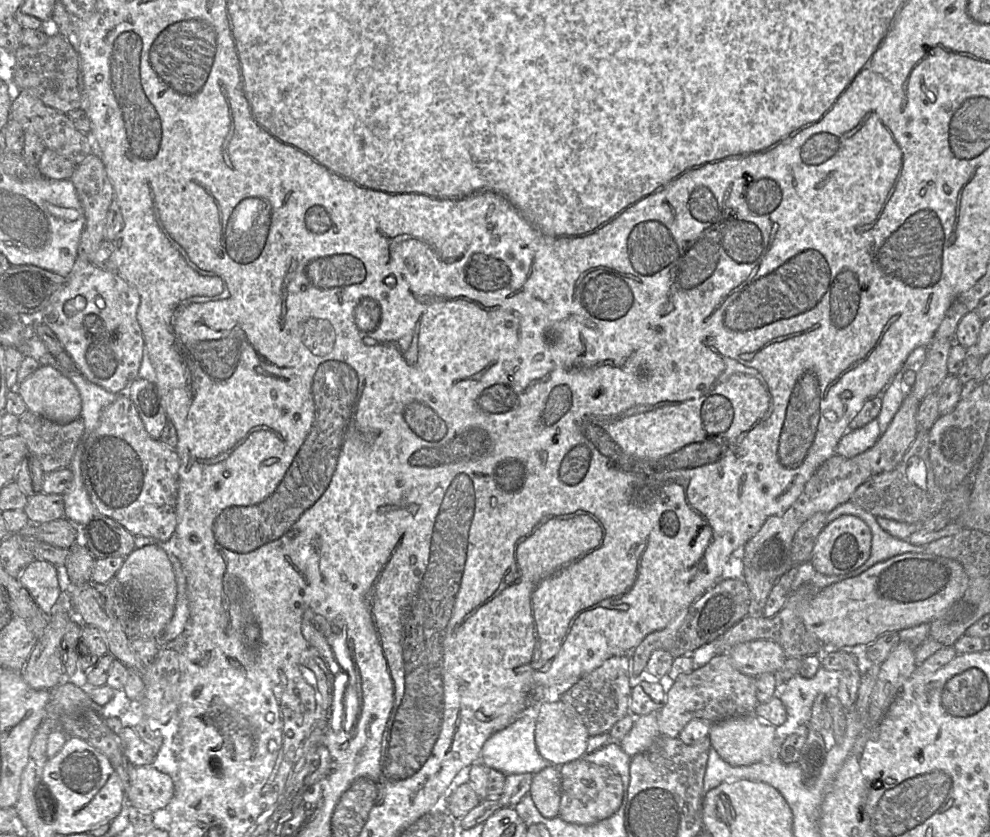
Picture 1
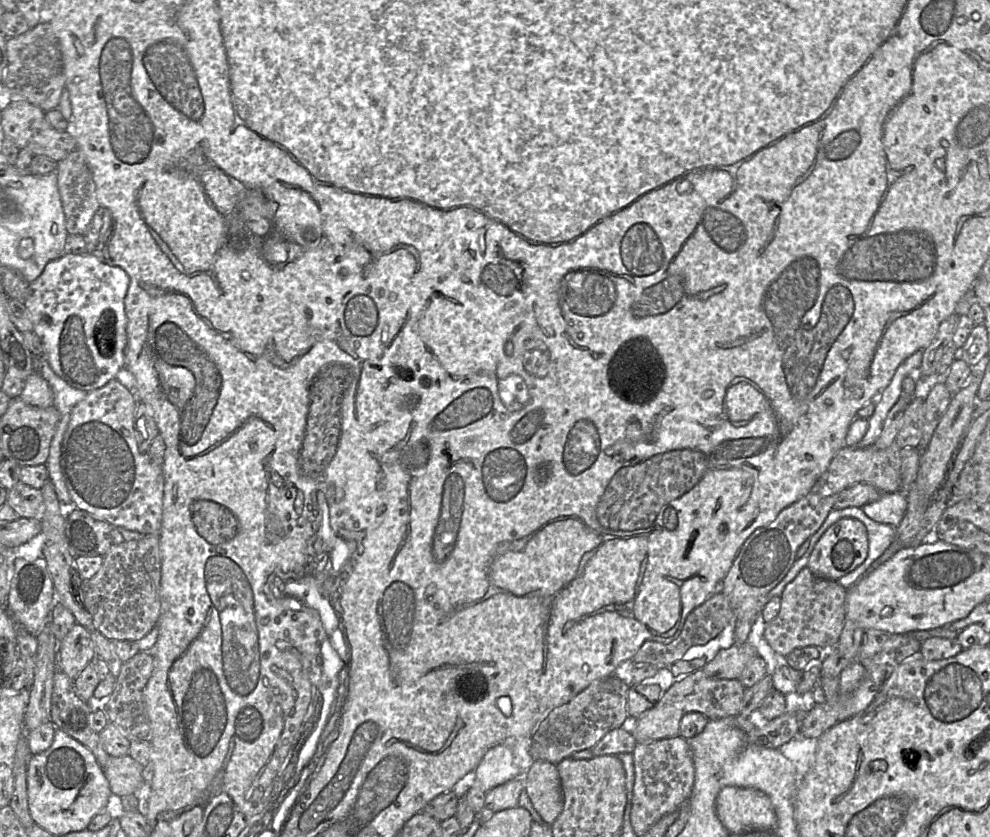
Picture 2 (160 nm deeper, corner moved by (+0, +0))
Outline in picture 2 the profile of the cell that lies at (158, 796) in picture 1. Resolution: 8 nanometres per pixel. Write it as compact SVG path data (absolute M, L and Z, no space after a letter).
M129 755L110 756L103 771L112 794L119 797L133 794L145 781L145 767Z

